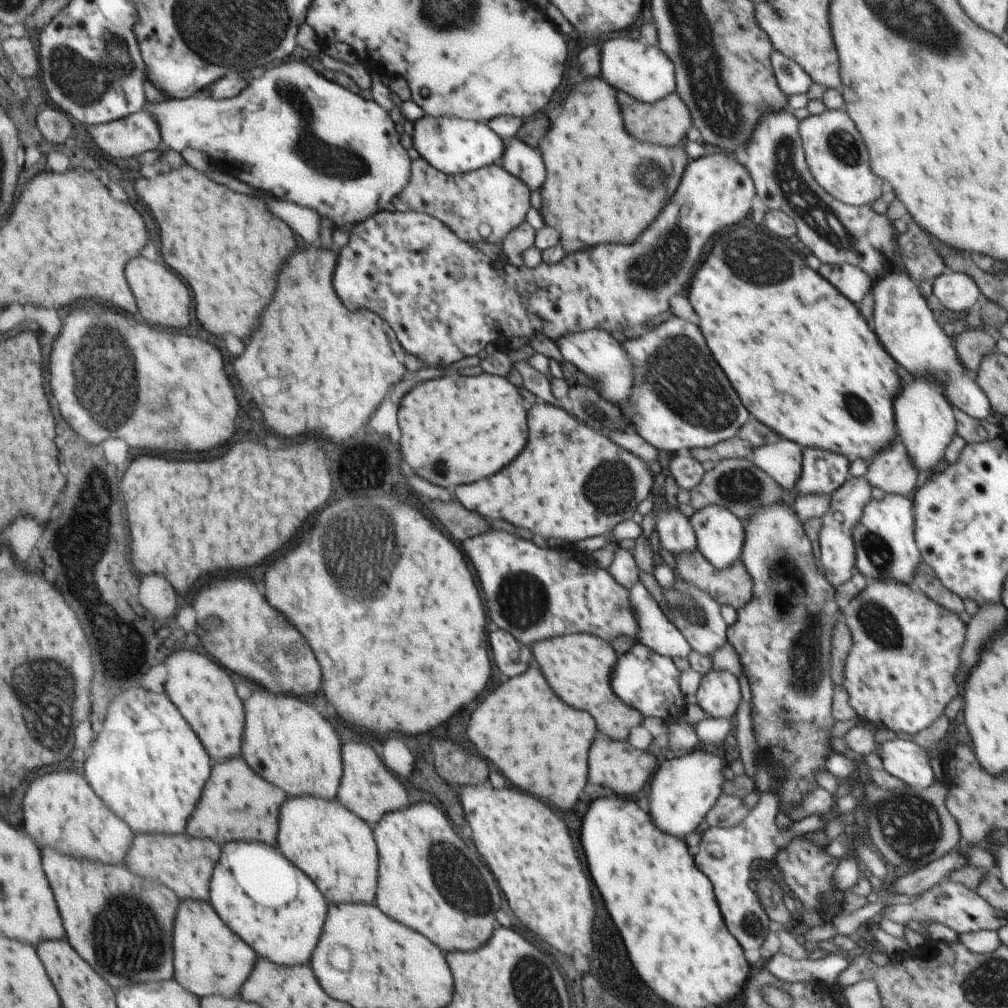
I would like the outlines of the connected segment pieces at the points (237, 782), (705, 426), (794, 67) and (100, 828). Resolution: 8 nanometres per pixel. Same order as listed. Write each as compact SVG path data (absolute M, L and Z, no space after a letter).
M240 756L213 764L210 778L187 825L188 834L194 838L208 838L221 846L228 842L264 843L266 846L276 844L278 810L286 794L278 786L268 784L262 776L258 776L244 760Z
M670 318L640 338L620 342L630 358L636 360L636 378L632 390L630 412L636 422L638 434L659 452L679 453L691 448L708 448L719 442L736 437L752 414L742 406L736 390L728 382L720 364L710 354L706 340L698 326L680 318Z
M772 49L771 65L780 90L789 97L792 94L806 94L812 86L812 79L788 56Z
M73 766L62 772L48 772L30 782L24 798L24 830L30 832L40 846L52 844L60 854L74 860L110 866L125 864L126 852L134 840L128 823L108 808Z

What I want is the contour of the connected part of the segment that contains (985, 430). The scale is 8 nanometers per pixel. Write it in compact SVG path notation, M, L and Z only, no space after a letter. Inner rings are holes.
M953 405L952 410L954 410L954 416L956 417L957 434L962 436L966 443L990 442L990 440L994 440L1003 433L997 424L972 418Z

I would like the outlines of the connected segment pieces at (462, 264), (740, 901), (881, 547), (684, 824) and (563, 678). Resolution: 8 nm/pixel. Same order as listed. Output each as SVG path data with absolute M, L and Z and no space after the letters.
M712 154L701 156L698 159L690 160L684 174L682 175L680 184L676 192L672 195L672 200L664 206L664 210L656 216L656 220L642 232L642 236L632 242L632 244L600 244L594 246L592 250L583 250L576 254L565 254L561 257L547 258L547 261L536 268L528 268L526 265L516 268L510 266L508 261L500 258L496 262L486 254L482 253L477 247L471 246L467 242L460 240L440 219L430 216L429 214L419 212L398 212L394 209L379 212L364 220L364 222L356 223L352 230L348 232L348 244L342 248L342 254L338 258L338 266L334 272L334 288L338 290L340 300L344 302L344 306L348 310L370 310L374 314L378 314L384 322L392 327L399 343L408 354L416 354L416 358L420 358L424 364L432 364L432 366L450 366L460 362L462 358L468 358L472 355L484 354L484 348L492 342L497 348L501 345L507 345L512 338L530 338L536 332L542 332L544 336L548 336L556 343L558 338L570 334L570 332L584 332L584 330L602 330L608 334L614 334L618 330L626 330L633 328L638 331L638 326L646 326L650 322L654 322L656 318L660 318L664 312L670 310L670 298L680 294L682 290L686 290L690 286L690 280L696 272L696 268L700 266L704 252L708 250L710 242L714 240L716 234L736 226L738 222L742 222L744 218L749 216L752 206L752 198L756 195L756 188L752 180L752 174L748 172L746 166L734 162L732 158L724 156L724 154Z
M776 784L772 792L762 793L759 802L750 809L750 814L738 826L709 828L701 836L698 853L694 857L696 866L712 882L724 924L730 934L740 942L744 951L760 950L768 932L775 926L765 906L760 904L757 893L748 886L748 881L753 877L750 866L756 858L772 860L782 848L788 846L786 842L792 840L792 834L788 834L788 830L784 832L776 826L776 815L779 812L778 794L776 794L778 788L780 786Z
M886 494L882 499L871 499L860 522L852 530L856 546L856 570L867 580L896 580L906 586L914 586L916 568L921 554L915 540L914 504L900 494Z
M701 747L681 757L666 760L650 782L648 808L654 826L664 834L672 834L676 838L685 838L694 832L723 793L726 765L723 756Z
M592 634L562 635L560 638L540 640L532 646L532 650L552 690L568 706L590 712L598 722L598 730L604 732L605 737L615 741L626 741L631 728L644 725L645 718L642 714L620 702L620 698L616 698L610 686L612 668L618 658L609 641Z

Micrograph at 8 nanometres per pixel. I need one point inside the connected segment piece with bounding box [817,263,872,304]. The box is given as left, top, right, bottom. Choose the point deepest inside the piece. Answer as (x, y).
(853, 282)

